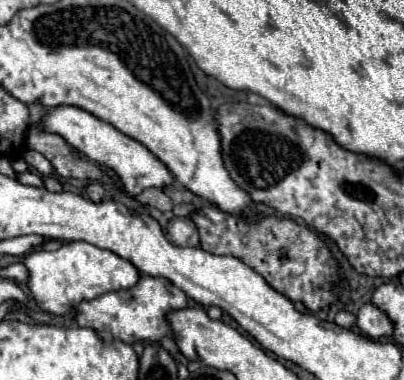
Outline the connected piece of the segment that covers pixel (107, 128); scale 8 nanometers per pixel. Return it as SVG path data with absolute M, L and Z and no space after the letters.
M76 106L50 108L44 118L42 128L46 132L60 134L70 146L74 146L76 150L86 154L90 160L114 170L118 174L118 178L122 180L124 190L130 196L136 196L146 188L166 188L176 182L172 172L166 168L166 164L162 164L162 160L158 160L144 144L138 144L138 140L118 132L112 124L98 120L96 116L92 116L90 112L86 112L82 108L76 108Z

